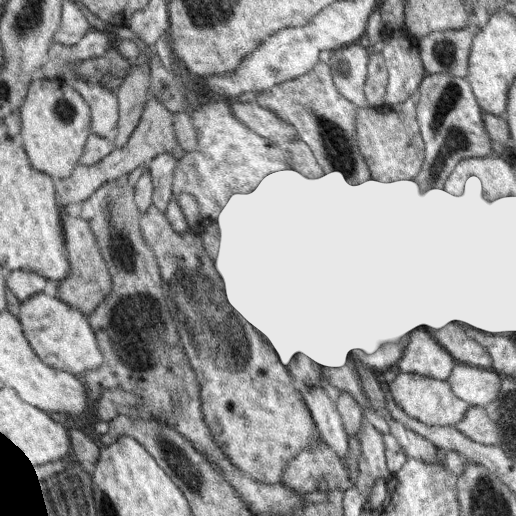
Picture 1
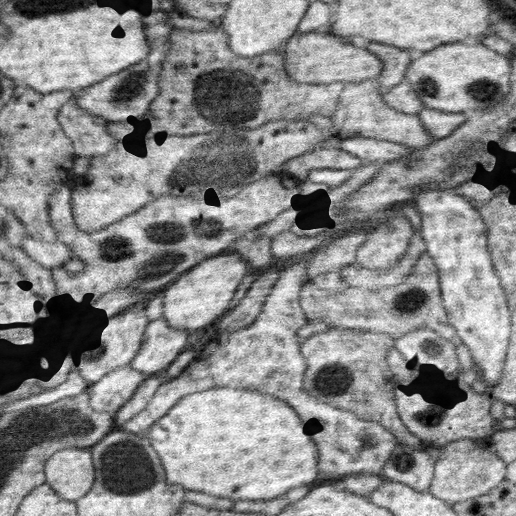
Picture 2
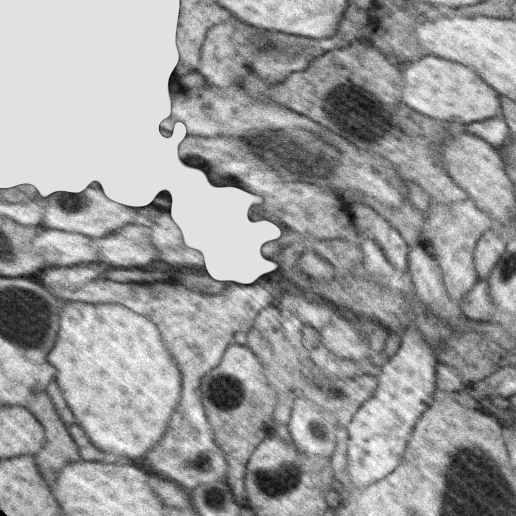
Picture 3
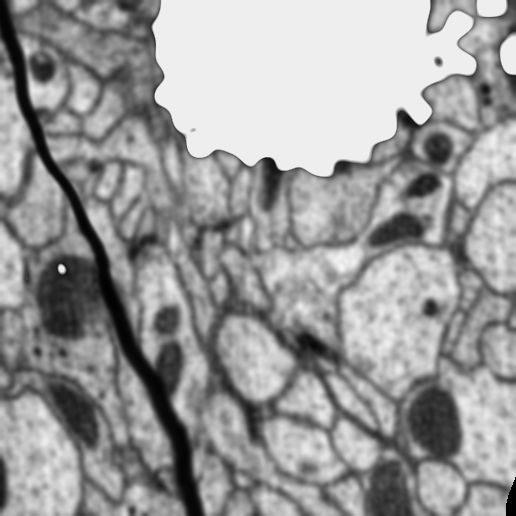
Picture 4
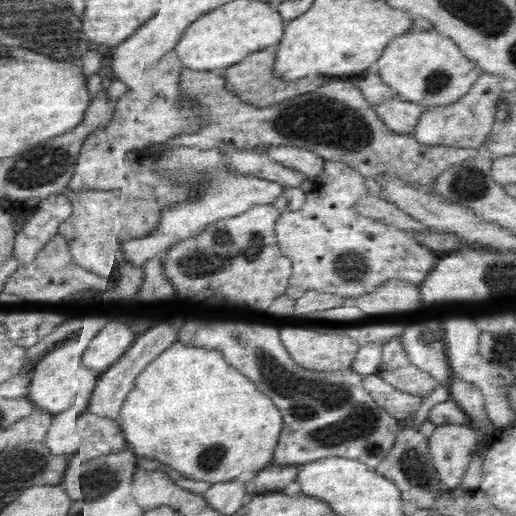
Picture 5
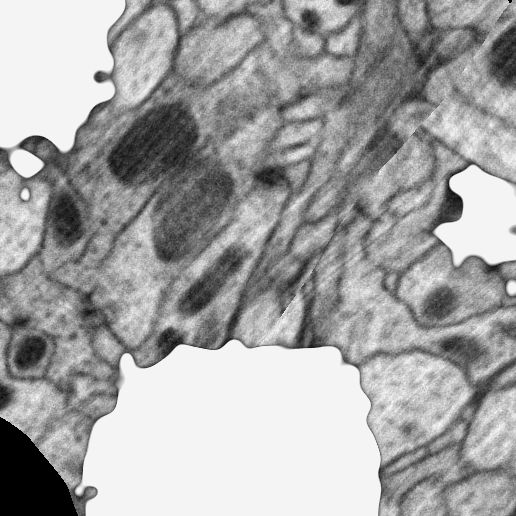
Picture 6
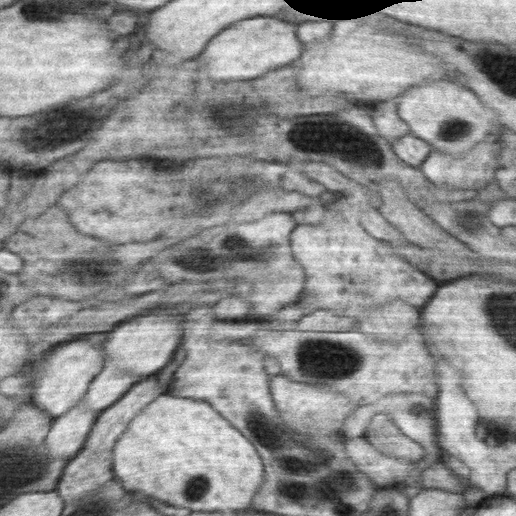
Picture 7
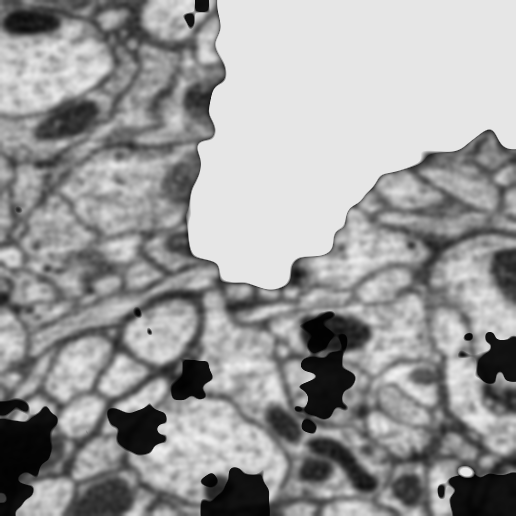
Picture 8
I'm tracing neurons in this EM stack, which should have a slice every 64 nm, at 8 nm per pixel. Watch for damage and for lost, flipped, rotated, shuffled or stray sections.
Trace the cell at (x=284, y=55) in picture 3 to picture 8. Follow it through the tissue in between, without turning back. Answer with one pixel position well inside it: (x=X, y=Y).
(x=38, y=139)

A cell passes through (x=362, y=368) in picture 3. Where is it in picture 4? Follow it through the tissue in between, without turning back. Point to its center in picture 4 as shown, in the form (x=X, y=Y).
(x=240, y=188)

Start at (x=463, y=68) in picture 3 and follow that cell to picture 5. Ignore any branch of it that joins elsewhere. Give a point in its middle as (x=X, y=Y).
(x=224, y=36)

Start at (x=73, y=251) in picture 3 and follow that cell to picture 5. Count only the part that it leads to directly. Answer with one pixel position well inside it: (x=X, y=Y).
(x=68, y=432)

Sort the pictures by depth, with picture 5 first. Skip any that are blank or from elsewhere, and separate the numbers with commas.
5, 7, 8, 1, 4, 6, 2, 3

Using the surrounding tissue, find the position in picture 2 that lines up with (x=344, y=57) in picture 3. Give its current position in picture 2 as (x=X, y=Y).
(x=178, y=57)

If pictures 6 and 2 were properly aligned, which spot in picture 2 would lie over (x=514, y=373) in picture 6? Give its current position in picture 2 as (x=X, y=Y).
(x=354, y=486)

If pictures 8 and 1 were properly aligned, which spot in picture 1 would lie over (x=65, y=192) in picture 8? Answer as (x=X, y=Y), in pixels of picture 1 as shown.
(x=274, y=470)

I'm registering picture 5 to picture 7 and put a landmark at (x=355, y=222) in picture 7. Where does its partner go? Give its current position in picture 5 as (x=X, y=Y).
(x=342, y=206)

